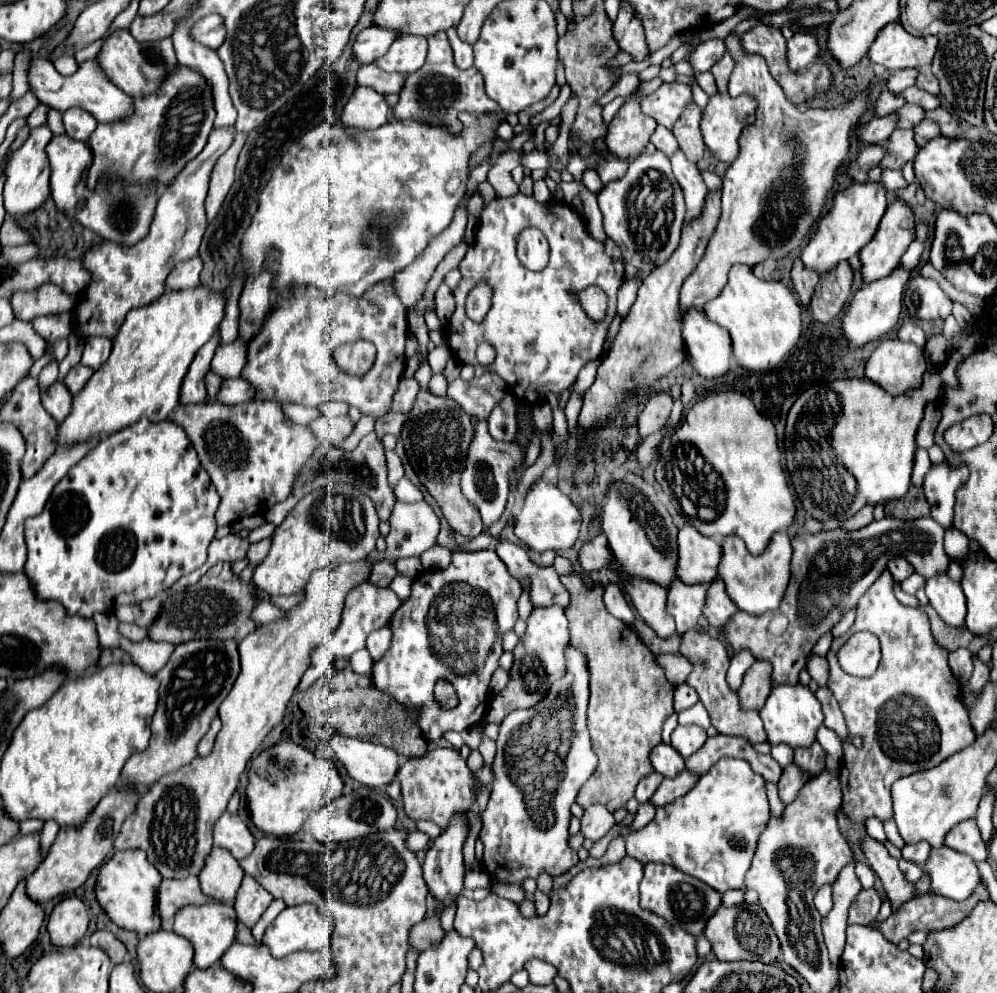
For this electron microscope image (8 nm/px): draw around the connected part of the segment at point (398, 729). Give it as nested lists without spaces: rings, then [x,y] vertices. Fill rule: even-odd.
[[[349,667],[337,671],[327,683],[327,697],[321,713],[335,713],[335,729],[347,737],[365,741],[381,741],[403,757],[421,757],[427,751],[427,741],[417,729],[411,715],[407,715],[391,697],[373,687],[371,677],[357,675]]]

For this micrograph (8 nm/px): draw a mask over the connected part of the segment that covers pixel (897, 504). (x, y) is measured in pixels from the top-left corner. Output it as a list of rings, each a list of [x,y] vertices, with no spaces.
[[[911,485],[903,499],[895,499],[895,501],[889,501],[885,505],[885,513],[887,513],[887,517],[911,521],[911,519],[927,517],[929,515],[929,503],[923,495],[923,489]]]

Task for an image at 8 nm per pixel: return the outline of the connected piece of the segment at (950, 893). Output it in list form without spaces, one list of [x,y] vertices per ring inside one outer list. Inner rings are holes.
[[[949,847],[931,849],[927,863],[921,867],[923,873],[931,879],[931,893],[953,901],[967,899],[981,877],[975,861],[969,855],[963,855]]]

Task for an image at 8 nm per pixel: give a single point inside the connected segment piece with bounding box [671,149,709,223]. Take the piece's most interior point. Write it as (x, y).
(689, 177)

